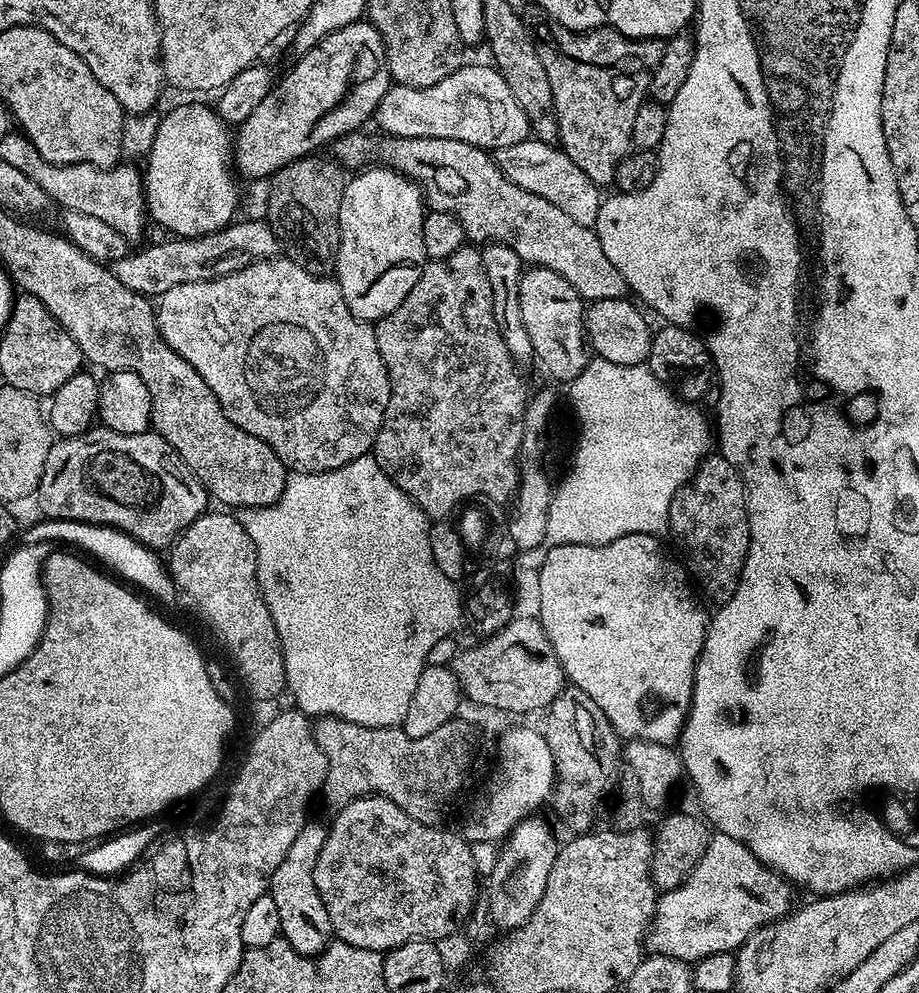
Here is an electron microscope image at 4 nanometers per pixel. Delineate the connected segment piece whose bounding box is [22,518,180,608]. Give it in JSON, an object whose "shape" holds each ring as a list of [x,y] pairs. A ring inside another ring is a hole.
{"shape":[[[44,518],[41,521],[25,530],[24,539],[22,539],[25,545],[36,545],[40,542],[51,544],[64,542],[66,544],[63,545],[76,546],[88,552],[89,554],[86,554],[89,557],[94,556],[104,562],[110,568],[108,570],[117,577],[122,576],[120,578],[123,581],[132,582],[134,584],[132,586],[137,589],[142,588],[162,605],[170,608],[175,604],[177,598],[180,598],[179,589],[173,582],[161,555],[155,549],[148,548],[138,542],[133,536],[126,535],[124,531],[99,524],[82,523],[78,520],[49,520]]]}

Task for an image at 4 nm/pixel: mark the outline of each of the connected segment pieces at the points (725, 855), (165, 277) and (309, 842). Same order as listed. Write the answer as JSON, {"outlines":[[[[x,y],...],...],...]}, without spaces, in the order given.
{"outlines":[[[[713,831],[708,838],[708,845],[702,858],[694,866],[691,874],[674,890],[660,892],[656,902],[656,913],[646,937],[646,948],[649,953],[658,956],[669,956],[679,960],[695,962],[710,954],[719,952],[735,953],[749,937],[765,924],[781,920],[793,911],[792,892],[794,888],[780,873],[767,868],[742,842],[726,834]]],[[[267,219],[233,222],[221,232],[209,236],[190,236],[187,238],[167,238],[161,244],[152,244],[141,252],[133,251],[114,266],[116,277],[122,286],[130,286],[138,294],[149,298],[159,298],[166,290],[182,286],[184,282],[217,280],[228,276],[239,268],[245,268],[255,260],[266,260],[281,251],[282,241],[272,229]]],[[[306,822],[302,830],[298,830],[286,858],[282,858],[278,870],[274,870],[270,885],[270,895],[278,906],[280,936],[303,956],[320,955],[334,939],[330,914],[326,914],[318,886],[314,886],[314,866],[318,866],[318,854],[322,854],[322,842],[326,842],[328,830],[323,823],[312,823]]]]}

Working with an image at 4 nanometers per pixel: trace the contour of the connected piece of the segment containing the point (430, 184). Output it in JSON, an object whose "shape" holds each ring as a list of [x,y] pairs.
{"shape":[[[364,130],[348,132],[331,145],[331,155],[345,169],[363,169],[377,156],[381,165],[401,172],[420,186],[431,211],[454,213],[458,222],[462,222],[469,241],[480,246],[489,242],[510,246],[525,265],[554,270],[554,274],[566,278],[585,302],[606,298],[623,300],[629,295],[626,278],[622,278],[622,274],[614,270],[610,258],[606,258],[595,231],[578,226],[574,218],[546,202],[546,198],[538,198],[538,194],[514,186],[485,149],[454,138],[385,135],[379,144],[366,133]]]}

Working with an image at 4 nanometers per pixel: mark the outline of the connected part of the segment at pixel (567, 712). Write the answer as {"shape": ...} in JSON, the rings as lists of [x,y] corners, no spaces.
{"shape":[[[565,686],[546,710],[548,716],[542,723],[542,731],[550,746],[550,754],[556,767],[556,787],[550,801],[550,808],[569,828],[569,833],[583,834],[593,831],[596,811],[608,791],[613,791],[622,768],[622,740],[614,726],[602,714],[590,698],[580,688]]]}

